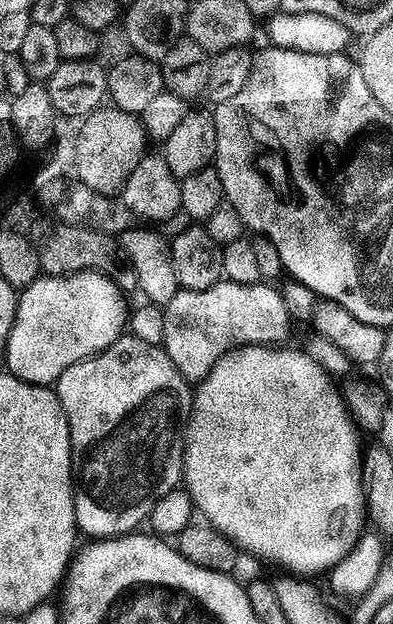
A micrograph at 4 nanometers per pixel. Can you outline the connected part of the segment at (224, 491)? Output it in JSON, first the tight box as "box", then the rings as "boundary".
{"box":[182,345,368,577],"boundary":[[[267,345],[264,347],[238,347],[234,351],[229,351],[224,357],[220,357],[210,372],[204,376],[202,382],[197,384],[196,390],[193,392],[194,404],[190,407],[190,419],[186,422],[186,433],[182,441],[182,483],[184,484],[186,492],[190,494],[190,499],[194,503],[195,512],[197,512],[205,522],[209,523],[210,526],[216,528],[221,535],[230,539],[235,547],[241,549],[245,554],[247,551],[248,554],[255,555],[258,559],[267,559],[268,562],[275,563],[278,567],[283,567],[283,569],[286,570],[283,572],[293,573],[298,577],[314,577],[310,575],[318,575],[321,571],[326,573],[337,567],[338,564],[354,550],[360,536],[363,534],[364,528],[362,528],[362,522],[365,524],[368,519],[363,478],[364,443],[358,440],[360,428],[350,415],[350,410],[348,410],[346,403],[342,399],[339,384],[335,382],[329,372],[324,370],[313,357],[306,354],[305,350],[297,347],[297,351],[296,348],[290,346],[291,345]]]}

